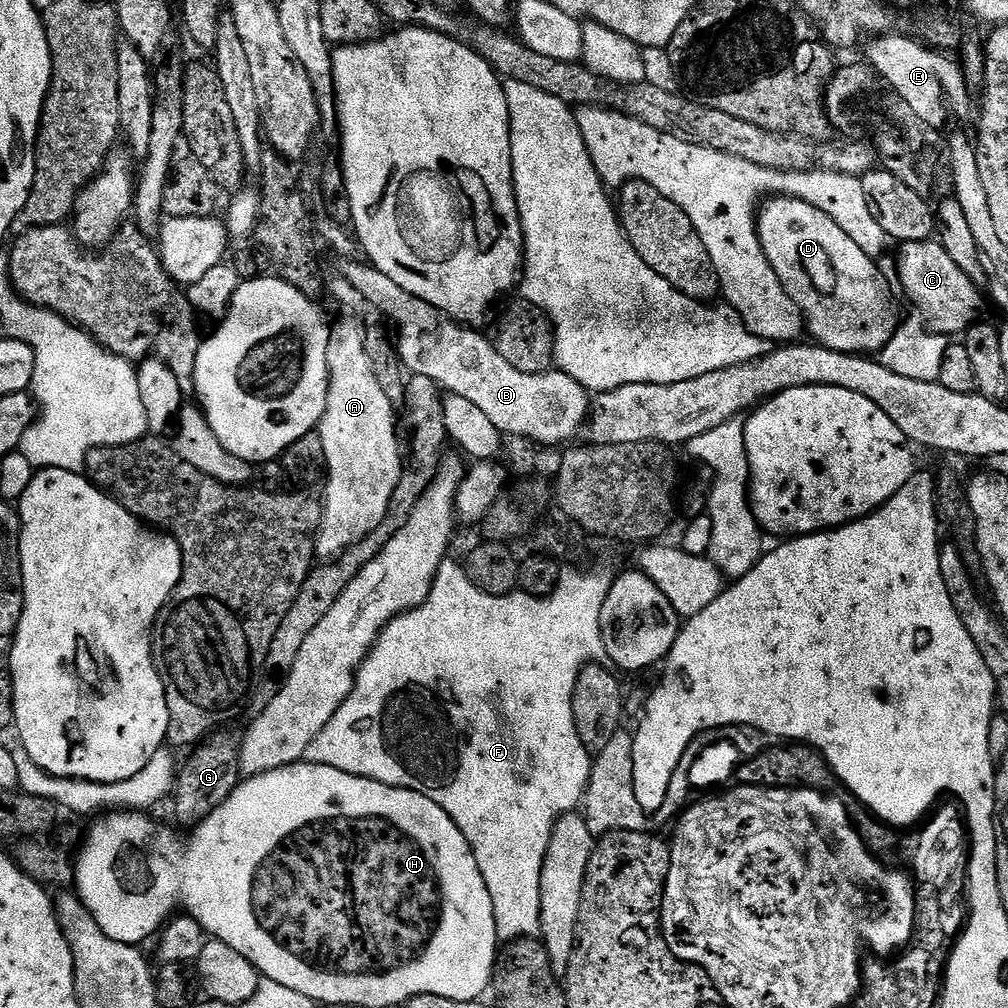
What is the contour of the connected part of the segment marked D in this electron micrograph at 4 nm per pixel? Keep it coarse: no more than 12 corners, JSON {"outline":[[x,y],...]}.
{"outline":[[769,199],[756,232],[811,339],[878,354],[893,285],[830,214]]}

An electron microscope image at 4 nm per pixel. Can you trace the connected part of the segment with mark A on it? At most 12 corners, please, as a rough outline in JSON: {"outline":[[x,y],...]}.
{"outline":[[363,319],[331,325],[324,517],[331,562],[384,523],[398,412]]}

